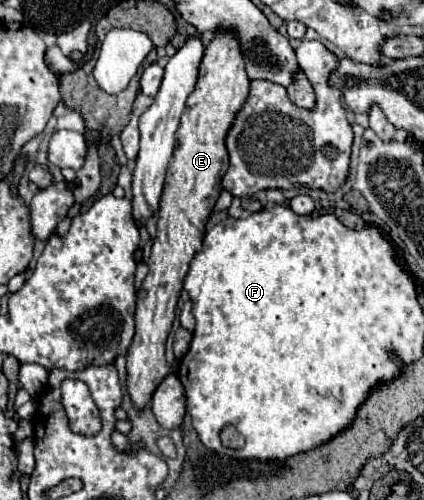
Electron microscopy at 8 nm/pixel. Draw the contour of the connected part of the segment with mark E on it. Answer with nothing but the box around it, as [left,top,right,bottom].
[127,32,249,412]

